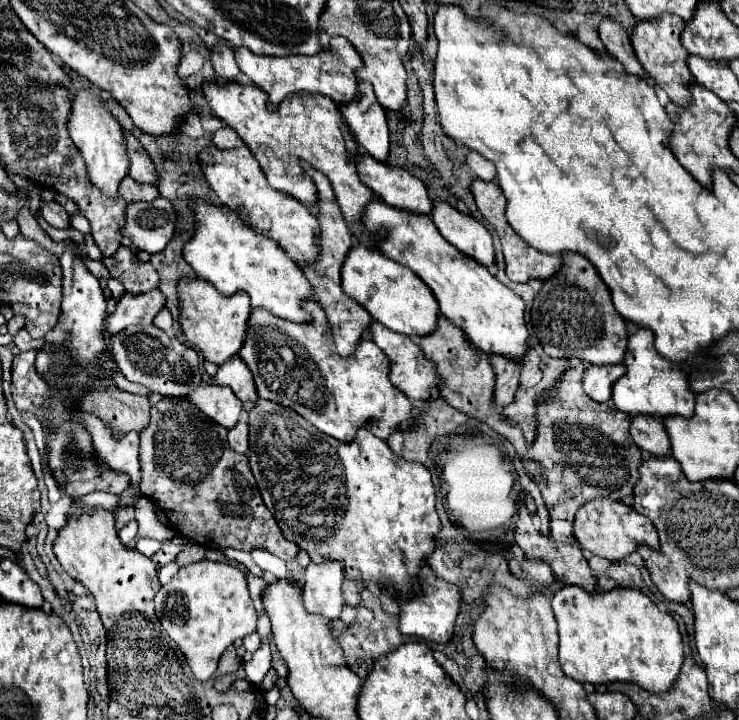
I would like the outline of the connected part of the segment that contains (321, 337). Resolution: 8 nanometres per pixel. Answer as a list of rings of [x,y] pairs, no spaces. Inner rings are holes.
[[[303,300],[301,306],[313,316],[313,324],[293,324],[271,316],[265,308],[253,308],[249,316],[249,332],[239,356],[255,378],[259,398],[299,412],[315,428],[341,442],[351,442],[359,426],[387,440],[391,432],[413,420],[415,410],[405,394],[391,384],[389,360],[373,340],[361,338],[353,356],[341,358],[321,306],[309,300]]]

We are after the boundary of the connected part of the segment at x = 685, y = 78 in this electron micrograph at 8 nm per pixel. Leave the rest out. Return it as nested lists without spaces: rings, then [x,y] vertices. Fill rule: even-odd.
[[[661,14],[657,20],[639,20],[633,26],[631,32],[631,44],[635,48],[635,54],[649,74],[649,78],[655,80],[655,86],[663,88],[671,102],[681,104],[687,108],[691,104],[691,94],[689,94],[689,82],[691,74],[687,68],[687,50],[681,46],[681,30],[685,28],[685,22],[679,16],[673,14]]]

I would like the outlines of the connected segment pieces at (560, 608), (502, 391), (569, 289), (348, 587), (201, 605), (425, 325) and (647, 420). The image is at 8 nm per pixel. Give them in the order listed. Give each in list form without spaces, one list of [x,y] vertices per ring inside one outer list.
[[[563,586],[551,602],[559,626],[559,664],[565,676],[591,684],[633,682],[653,694],[667,692],[677,680],[683,664],[679,626],[639,588],[591,594],[581,586]]]
[[[489,356],[493,370],[497,374],[497,384],[495,384],[495,402],[499,406],[507,406],[513,402],[515,392],[519,388],[519,372],[521,372],[521,362],[509,360],[505,356]]]
[[[563,252],[561,258],[561,272],[543,280],[543,288],[531,308],[531,324],[545,354],[553,358],[579,358],[585,364],[621,362],[627,348],[627,326],[613,308],[609,288],[585,256]]]
[[[345,578],[343,582],[343,594],[345,594],[345,602],[351,604],[351,606],[357,606],[361,600],[361,592],[359,592],[359,582],[357,580],[351,580],[351,578]]]
[[[199,560],[189,566],[183,566],[169,584],[165,584],[157,596],[155,596],[155,608],[157,618],[165,632],[175,640],[177,648],[185,656],[185,662],[193,670],[197,680],[209,680],[217,668],[219,656],[229,648],[237,638],[245,638],[247,634],[253,634],[257,628],[257,612],[253,608],[253,600],[247,590],[245,574],[227,564],[227,562],[213,562],[213,560]]]
[[[355,244],[349,250],[341,268],[341,288],[345,294],[349,294],[349,298],[359,302],[371,314],[371,318],[375,318],[393,332],[423,336],[437,328],[439,310],[433,292],[417,274],[381,256],[381,252],[375,252],[375,248]]]
[[[631,416],[631,438],[633,442],[653,456],[667,456],[671,450],[669,436],[659,420],[653,416]]]

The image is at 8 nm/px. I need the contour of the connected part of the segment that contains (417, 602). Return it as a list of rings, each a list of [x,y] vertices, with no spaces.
[[[427,564],[421,566],[421,596],[413,596],[413,600],[399,600],[399,630],[405,636],[423,638],[427,642],[449,642],[453,636],[455,618],[461,606],[461,592],[453,588],[451,582],[435,576]]]

